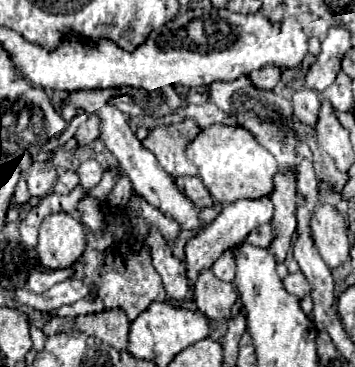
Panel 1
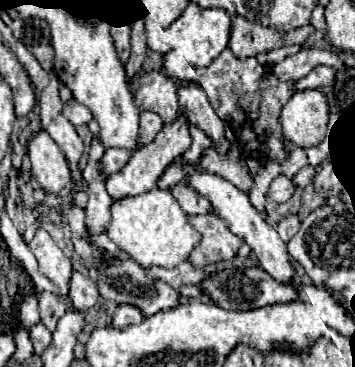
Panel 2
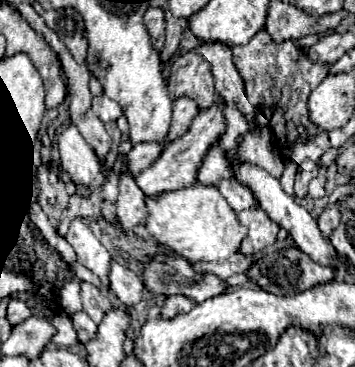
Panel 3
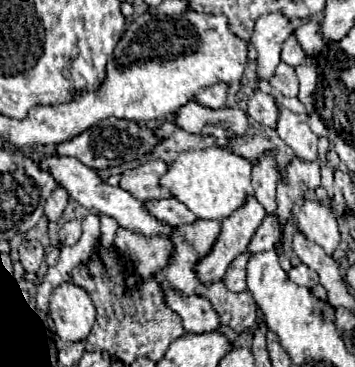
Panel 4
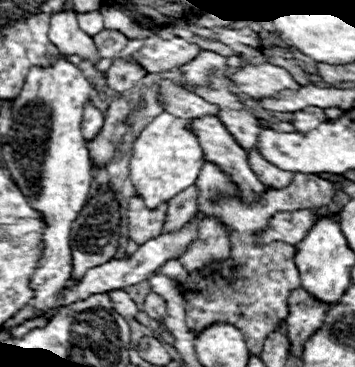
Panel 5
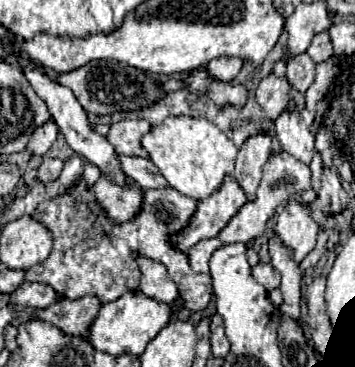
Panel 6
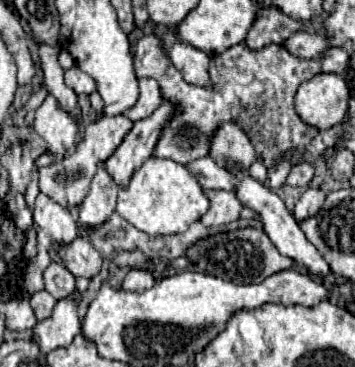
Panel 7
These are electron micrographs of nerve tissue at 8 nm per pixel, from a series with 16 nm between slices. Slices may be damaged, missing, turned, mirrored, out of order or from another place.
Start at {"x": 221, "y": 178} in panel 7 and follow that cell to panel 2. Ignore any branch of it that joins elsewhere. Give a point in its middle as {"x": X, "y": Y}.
{"x": 190, "y": 201}

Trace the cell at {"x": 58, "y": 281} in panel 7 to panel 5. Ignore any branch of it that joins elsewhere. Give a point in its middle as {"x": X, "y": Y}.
{"x": 108, "y": 43}

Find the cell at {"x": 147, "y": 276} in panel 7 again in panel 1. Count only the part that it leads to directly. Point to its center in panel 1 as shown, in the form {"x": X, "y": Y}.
{"x": 267, "y": 77}

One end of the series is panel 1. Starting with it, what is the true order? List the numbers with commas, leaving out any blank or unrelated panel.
1, 2, 3, 4, 5, 6, 7

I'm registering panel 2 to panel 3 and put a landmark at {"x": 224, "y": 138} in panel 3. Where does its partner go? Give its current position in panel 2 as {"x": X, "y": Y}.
{"x": 186, "y": 152}

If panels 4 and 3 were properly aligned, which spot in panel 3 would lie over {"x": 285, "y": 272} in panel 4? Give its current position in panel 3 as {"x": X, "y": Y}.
{"x": 124, "y": 116}

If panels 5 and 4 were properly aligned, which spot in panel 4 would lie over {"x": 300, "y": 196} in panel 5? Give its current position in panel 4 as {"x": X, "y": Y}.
{"x": 231, "y": 306}

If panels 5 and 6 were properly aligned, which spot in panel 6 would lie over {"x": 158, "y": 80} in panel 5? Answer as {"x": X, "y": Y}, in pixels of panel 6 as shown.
{"x": 268, "y": 133}

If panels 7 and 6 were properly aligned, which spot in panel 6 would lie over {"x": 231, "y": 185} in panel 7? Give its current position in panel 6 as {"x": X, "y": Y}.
{"x": 118, "y": 158}

